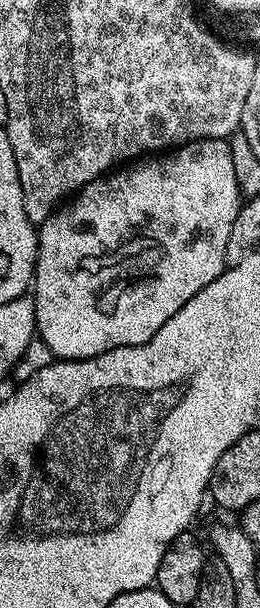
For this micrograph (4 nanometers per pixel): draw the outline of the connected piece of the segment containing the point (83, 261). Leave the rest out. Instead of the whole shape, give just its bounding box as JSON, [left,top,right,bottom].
[32,139,244,360]

